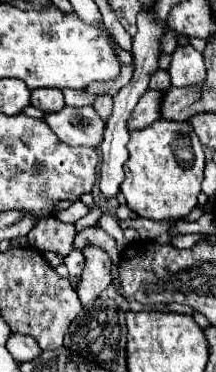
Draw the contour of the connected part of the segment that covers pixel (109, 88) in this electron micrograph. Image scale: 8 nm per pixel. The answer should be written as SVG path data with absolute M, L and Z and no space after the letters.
M123 65L121 67L121 75L117 77L117 79L113 79L113 81L107 81L107 83L93 83L93 85L89 85L85 91L89 93L89 95L111 95L111 97L115 97L117 95L117 91L119 89L123 89L129 81L131 81L131 75L133 75L133 65Z

